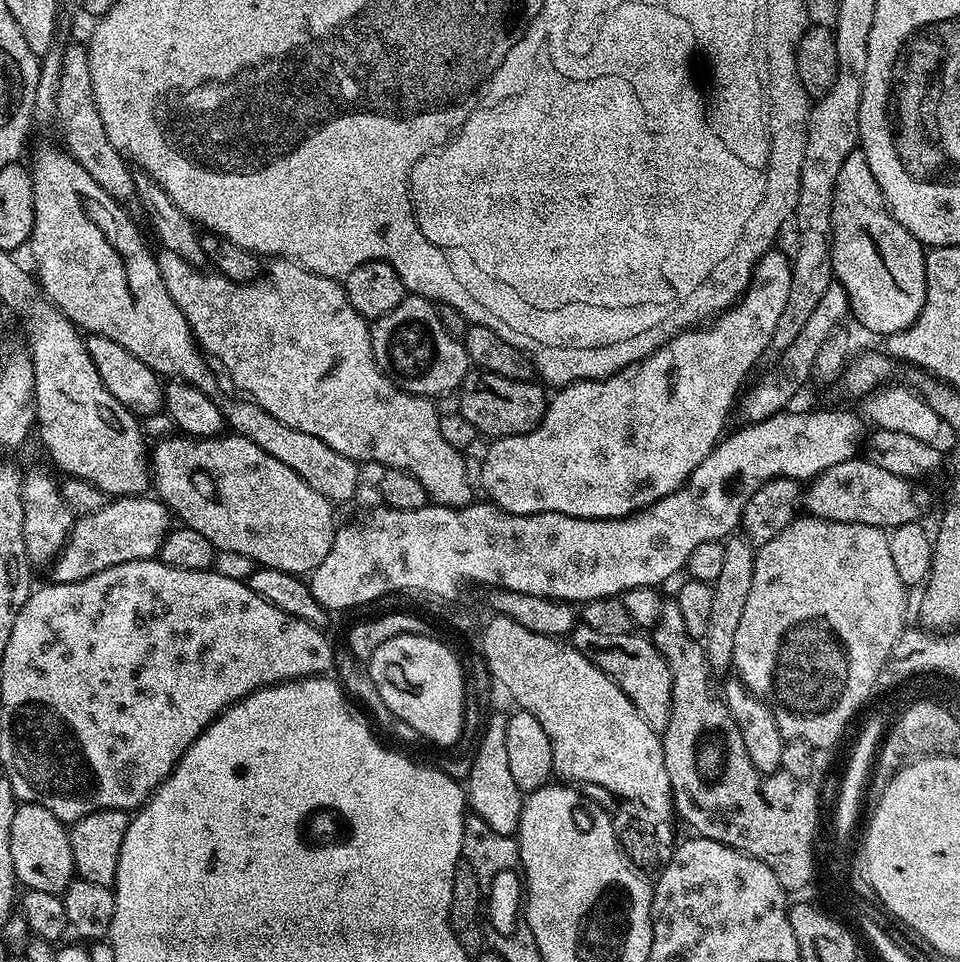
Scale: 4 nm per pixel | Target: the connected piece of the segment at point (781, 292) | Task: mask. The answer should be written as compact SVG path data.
M771 250L756 263L752 272L752 280L743 296L727 311L720 313L707 326L697 326L671 336L664 345L653 350L646 359L638 364L631 364L615 372L604 380L580 380L577 384L565 384L548 402L542 422L532 432L517 436L502 436L491 441L488 453L483 453L482 472L478 476L479 482L484 483L488 491L487 499L495 504L502 512L513 512L519 516L529 516L535 512L557 512L574 518L587 520L622 520L641 512L664 496L674 494L686 481L690 474L712 453L712 449L720 443L725 435L724 423L728 420L728 411L733 411L738 397L741 395L740 383L748 376L748 371L757 363L761 363L766 346L774 338L774 329L778 327L778 317L786 306L786 298L790 298L790 278L792 277L792 262L789 253Z

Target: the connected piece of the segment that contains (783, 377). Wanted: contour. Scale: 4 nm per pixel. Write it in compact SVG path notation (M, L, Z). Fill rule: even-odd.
M835 282L826 286L826 291L822 293L818 307L810 313L810 318L806 321L806 326L802 326L798 338L794 338L794 342L787 347L782 358L778 358L778 362L769 364L763 369L765 372L761 374L760 381L749 392L747 389L743 393L738 404L738 412L740 408L740 412L745 416L748 424L762 422L774 414L785 411L791 405L788 403L799 394L800 387L806 382L809 383L814 358L818 355L822 342L826 342L826 338L830 338L830 334L837 331L843 325L840 323L844 319L847 321L849 316L848 299L844 287Z

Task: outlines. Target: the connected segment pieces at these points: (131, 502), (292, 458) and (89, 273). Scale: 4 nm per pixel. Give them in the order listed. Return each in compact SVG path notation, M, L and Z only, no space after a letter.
M151 495L109 499L102 510L81 516L73 523L72 533L51 565L51 579L58 584L78 582L82 578L90 578L90 574L98 574L98 570L110 570L110 566L118 566L122 562L151 560L159 553L173 524L174 517L167 506Z
M236 399L240 400L223 401L222 404L227 427L235 435L244 436L250 442L254 442L254 446L262 446L262 450L266 450L266 454L270 454L273 458L278 458L278 462L290 466L290 470L294 470L294 474L298 474L298 478L302 478L310 486L314 486L314 490L318 490L318 494L322 494L330 501L348 500L356 491L361 491L360 469L357 461L338 454L338 450L330 450L330 446L326 446L326 442L322 442L310 434L302 434L302 430L294 430L290 426L278 422L278 418L266 414L266 410L262 410L251 400Z
M63 147L56 148L53 152L34 153L32 164L30 163L30 171L32 173L32 185L34 186L34 226L32 227L30 249L32 248L32 260L36 263L34 275L45 297L51 300L53 306L67 320L72 321L77 329L94 336L110 338L110 342L118 342L118 346L130 350L130 354L134 354L134 358L146 362L146 366L150 366L161 377L171 378L172 380L185 380L187 384L192 384L194 387L202 389L203 392L209 394L215 393L216 376L208 369L209 361L206 359L204 353L200 351L200 345L193 338L190 326L186 322L186 318L182 312L178 310L174 298L170 298L170 290L166 290L166 282L160 273L159 259L154 255L154 252L152 256L147 242L140 237L140 232L136 229L135 222L123 212L125 209L121 207L113 196L106 194L106 190L102 190L102 186L98 186L98 182L94 182L94 178L90 178L90 174L86 174L86 170L82 170L80 163L72 159Z

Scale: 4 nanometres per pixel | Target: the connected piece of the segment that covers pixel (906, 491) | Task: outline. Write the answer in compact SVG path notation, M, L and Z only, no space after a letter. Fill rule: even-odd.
M853 458L846 462L838 462L838 466L830 466L830 470L815 476L803 489L802 508L807 515L817 516L820 520L865 524L891 530L903 524L917 523L921 519L920 496L916 493L916 487L913 481L898 474L890 474L890 470L882 470L882 466L874 466L866 458Z

